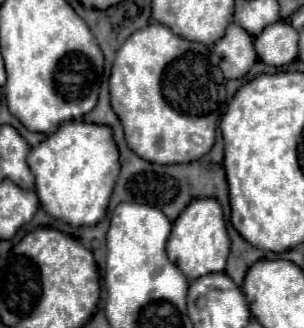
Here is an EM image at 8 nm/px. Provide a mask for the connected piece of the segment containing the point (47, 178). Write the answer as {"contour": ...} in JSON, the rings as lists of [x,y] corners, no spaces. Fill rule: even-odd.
{"contour":[[[67,121],[29,151],[27,165],[35,177],[41,207],[73,227],[95,225],[103,219],[111,191],[119,177],[119,149],[109,125]]]}

